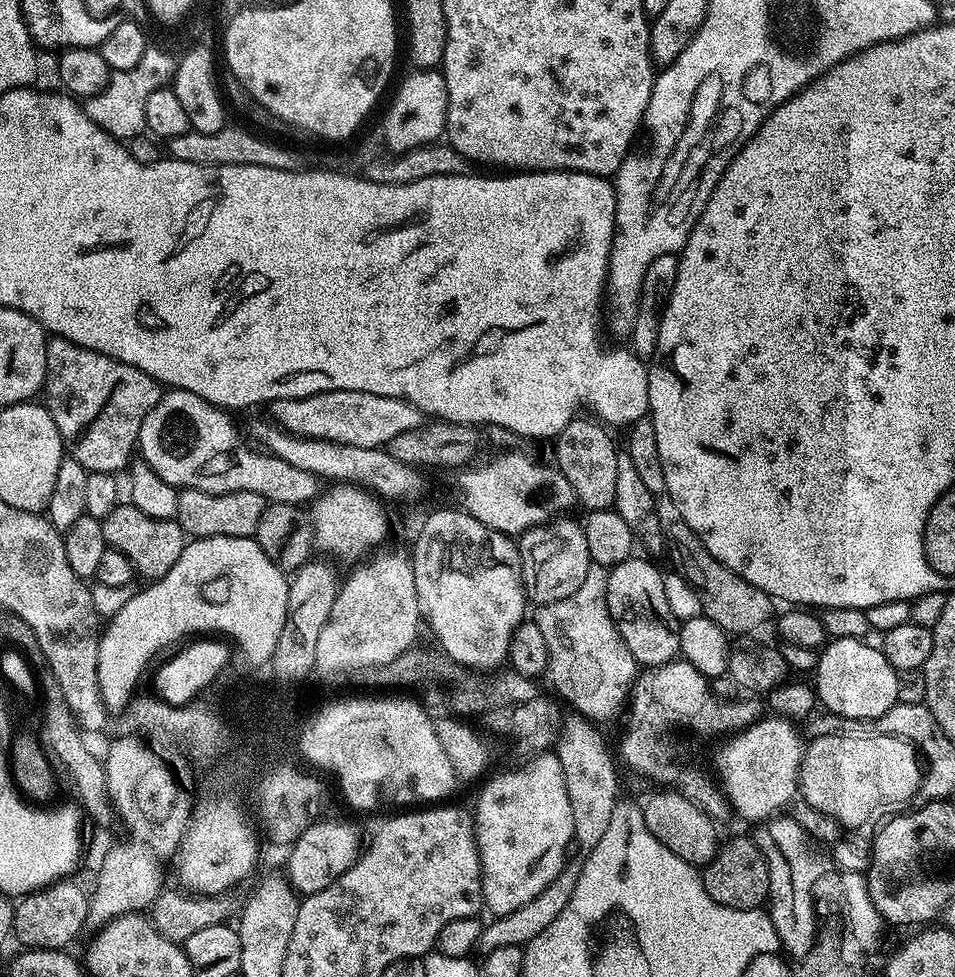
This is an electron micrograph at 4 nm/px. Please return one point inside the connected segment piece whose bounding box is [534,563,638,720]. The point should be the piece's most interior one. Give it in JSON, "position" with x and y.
{"position":[590,665]}

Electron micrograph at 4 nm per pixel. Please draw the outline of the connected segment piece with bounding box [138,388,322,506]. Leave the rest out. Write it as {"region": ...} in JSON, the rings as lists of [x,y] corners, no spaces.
{"region":[[[181,388],[165,391],[160,397],[158,406],[146,414],[146,422],[142,422],[138,452],[143,463],[149,464],[162,478],[162,482],[172,484],[177,490],[193,488],[203,492],[237,492],[250,490],[264,496],[265,501],[274,504],[295,504],[297,506],[311,505],[317,496],[321,495],[321,481],[306,470],[298,470],[298,466],[290,466],[290,462],[282,462],[277,456],[269,456],[260,450],[251,452],[244,445],[236,428],[228,418],[229,413],[215,404],[208,404],[198,394],[190,394]]]}

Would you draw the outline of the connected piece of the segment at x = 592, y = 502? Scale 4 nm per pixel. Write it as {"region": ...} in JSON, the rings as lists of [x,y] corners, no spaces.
{"region":[[[577,418],[571,420],[554,437],[556,444],[556,460],[554,459],[555,467],[560,469],[560,473],[566,478],[566,482],[570,482],[570,486],[574,490],[577,501],[582,505],[585,504],[585,509],[595,510],[597,508],[612,508],[615,502],[615,490],[617,489],[617,449],[618,444],[612,441],[612,436],[605,425],[597,422],[592,418]]]}

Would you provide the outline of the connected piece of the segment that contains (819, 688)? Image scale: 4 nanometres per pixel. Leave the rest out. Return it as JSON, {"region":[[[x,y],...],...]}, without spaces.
{"region":[[[842,638],[825,643],[819,653],[814,669],[814,687],[819,703],[827,711],[838,714],[842,718],[851,720],[878,720],[890,706],[898,702],[898,673],[895,668],[886,662],[883,651],[872,644],[868,644],[867,639],[855,640],[854,638]]]}

